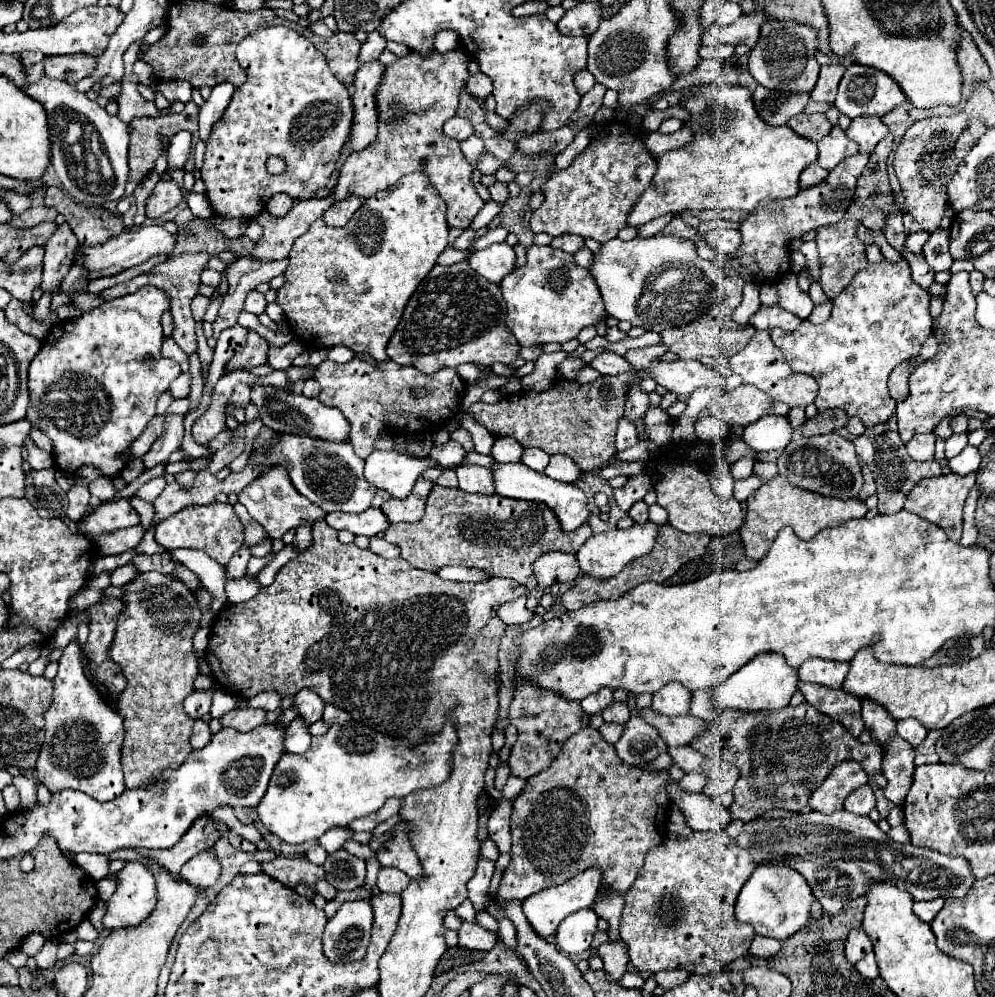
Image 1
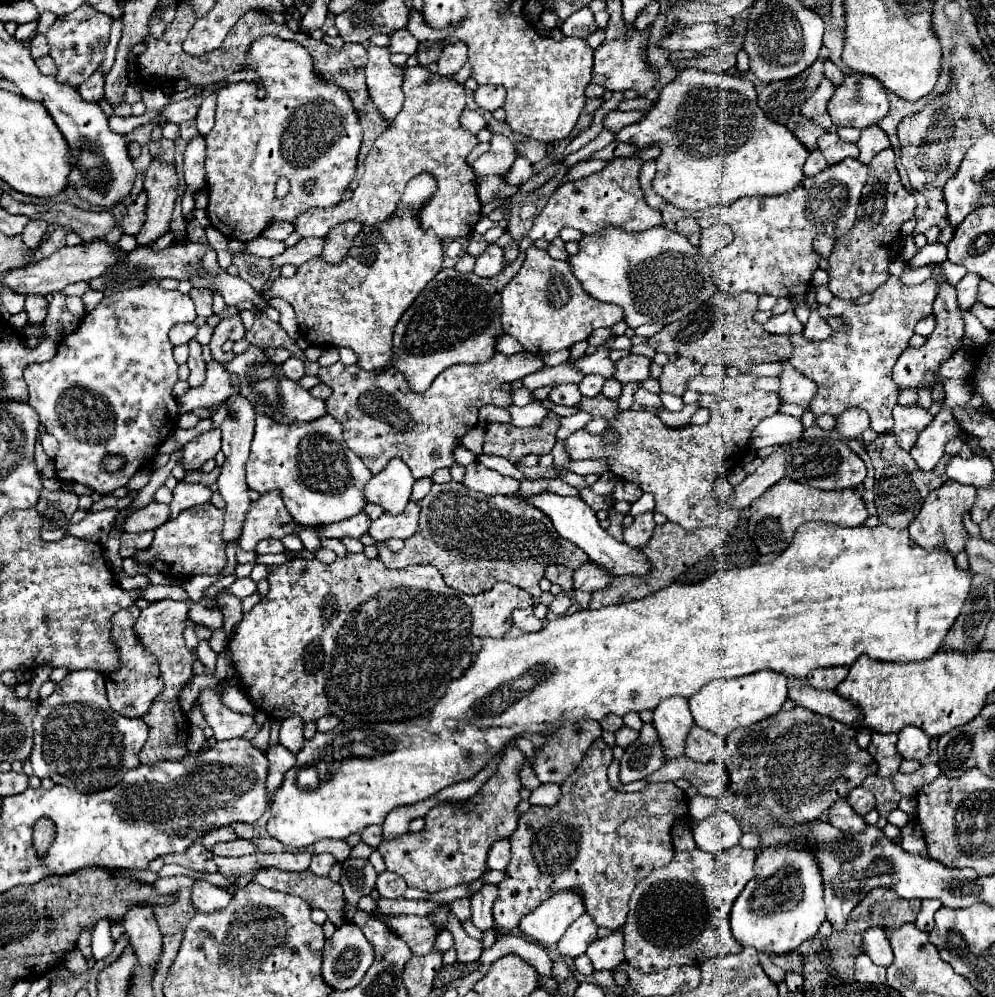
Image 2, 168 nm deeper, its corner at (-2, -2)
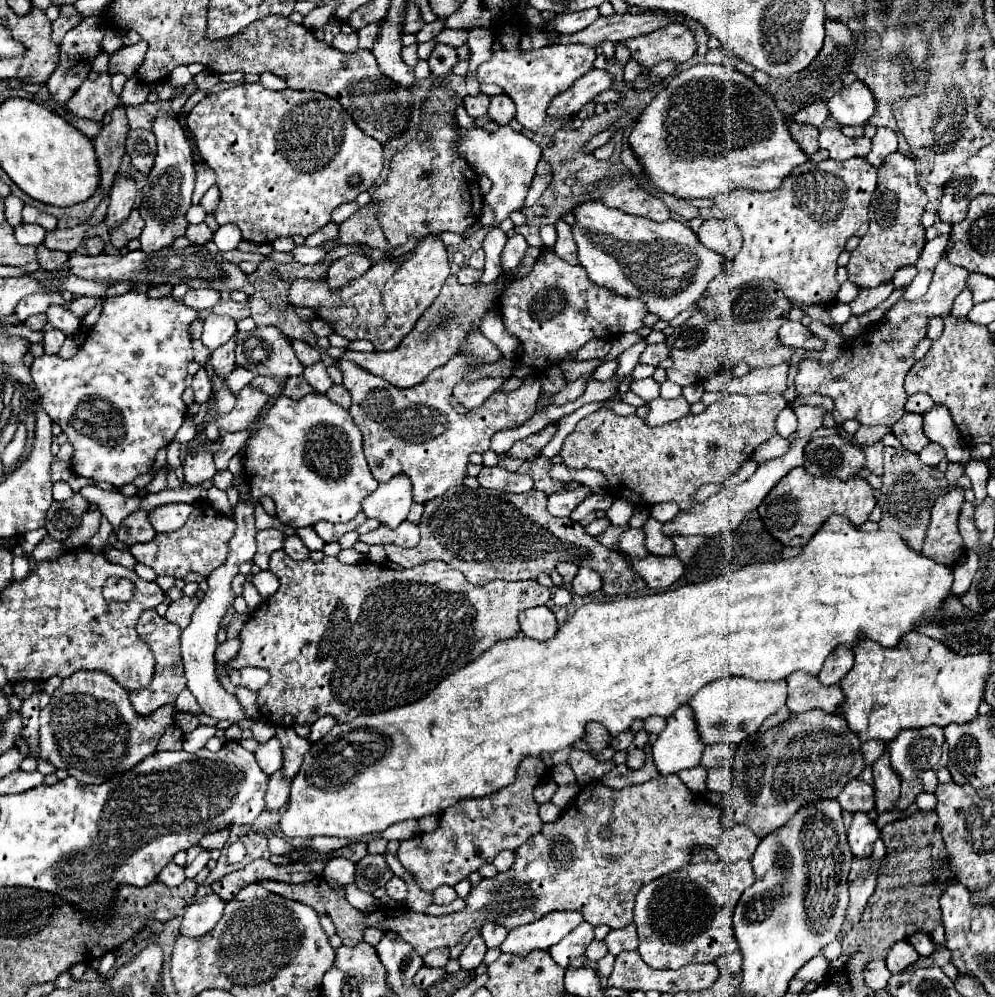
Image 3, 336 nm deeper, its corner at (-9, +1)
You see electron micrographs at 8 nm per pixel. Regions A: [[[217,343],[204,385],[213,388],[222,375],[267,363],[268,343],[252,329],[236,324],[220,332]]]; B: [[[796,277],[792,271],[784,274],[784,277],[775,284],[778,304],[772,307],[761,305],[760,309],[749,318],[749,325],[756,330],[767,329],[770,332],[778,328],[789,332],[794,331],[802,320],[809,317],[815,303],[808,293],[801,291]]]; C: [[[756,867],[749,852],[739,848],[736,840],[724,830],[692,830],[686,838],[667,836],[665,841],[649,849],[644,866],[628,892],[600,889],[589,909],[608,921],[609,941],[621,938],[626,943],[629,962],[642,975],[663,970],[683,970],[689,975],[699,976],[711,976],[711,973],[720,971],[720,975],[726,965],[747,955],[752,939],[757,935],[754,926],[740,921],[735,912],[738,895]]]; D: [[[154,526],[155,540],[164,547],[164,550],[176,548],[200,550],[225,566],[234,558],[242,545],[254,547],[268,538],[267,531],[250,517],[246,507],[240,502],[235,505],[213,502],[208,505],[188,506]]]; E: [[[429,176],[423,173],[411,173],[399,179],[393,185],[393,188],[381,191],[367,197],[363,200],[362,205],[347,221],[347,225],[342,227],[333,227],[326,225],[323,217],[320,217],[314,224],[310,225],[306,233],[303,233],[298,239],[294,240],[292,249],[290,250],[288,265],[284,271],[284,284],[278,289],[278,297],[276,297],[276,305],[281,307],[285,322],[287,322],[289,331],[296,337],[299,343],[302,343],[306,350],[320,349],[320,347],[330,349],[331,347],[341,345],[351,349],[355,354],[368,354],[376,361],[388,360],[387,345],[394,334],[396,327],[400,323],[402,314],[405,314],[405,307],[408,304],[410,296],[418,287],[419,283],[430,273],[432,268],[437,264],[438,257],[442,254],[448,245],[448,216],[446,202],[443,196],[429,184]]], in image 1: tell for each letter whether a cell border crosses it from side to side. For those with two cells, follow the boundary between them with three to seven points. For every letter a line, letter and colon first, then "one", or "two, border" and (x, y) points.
A: two, border (247, 330), (243, 348), (225, 363), (222, 371), (223, 374)
B: two, border (777, 304), (779, 307), (795, 314), (801, 320)
C: two, border (624, 893), (624, 903), (618, 922), (619, 937)
D: two, border (233, 505), (233, 511), (243, 526), (245, 544)
E: one

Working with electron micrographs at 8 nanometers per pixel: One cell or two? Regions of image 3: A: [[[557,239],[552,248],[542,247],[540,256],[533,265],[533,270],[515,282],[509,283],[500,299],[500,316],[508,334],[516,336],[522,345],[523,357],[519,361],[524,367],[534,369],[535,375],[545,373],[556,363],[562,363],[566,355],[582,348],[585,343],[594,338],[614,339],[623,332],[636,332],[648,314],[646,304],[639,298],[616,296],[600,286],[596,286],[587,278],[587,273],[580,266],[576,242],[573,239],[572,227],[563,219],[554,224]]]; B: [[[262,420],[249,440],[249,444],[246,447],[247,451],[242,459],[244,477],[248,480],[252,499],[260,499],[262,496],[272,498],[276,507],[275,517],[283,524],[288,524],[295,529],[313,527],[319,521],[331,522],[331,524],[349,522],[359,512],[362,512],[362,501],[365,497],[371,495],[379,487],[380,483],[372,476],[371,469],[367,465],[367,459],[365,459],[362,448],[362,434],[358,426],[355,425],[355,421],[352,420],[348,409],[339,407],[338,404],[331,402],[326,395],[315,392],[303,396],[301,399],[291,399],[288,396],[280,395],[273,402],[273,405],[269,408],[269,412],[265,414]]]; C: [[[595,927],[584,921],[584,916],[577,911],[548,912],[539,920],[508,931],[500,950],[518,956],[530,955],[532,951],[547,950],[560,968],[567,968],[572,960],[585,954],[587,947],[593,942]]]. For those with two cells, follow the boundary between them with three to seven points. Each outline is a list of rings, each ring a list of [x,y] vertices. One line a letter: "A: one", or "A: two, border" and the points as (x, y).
A: two, border (552, 248), (569, 263), (578, 263)
B: one
C: two, border (583, 921), (555, 943), (548, 951)

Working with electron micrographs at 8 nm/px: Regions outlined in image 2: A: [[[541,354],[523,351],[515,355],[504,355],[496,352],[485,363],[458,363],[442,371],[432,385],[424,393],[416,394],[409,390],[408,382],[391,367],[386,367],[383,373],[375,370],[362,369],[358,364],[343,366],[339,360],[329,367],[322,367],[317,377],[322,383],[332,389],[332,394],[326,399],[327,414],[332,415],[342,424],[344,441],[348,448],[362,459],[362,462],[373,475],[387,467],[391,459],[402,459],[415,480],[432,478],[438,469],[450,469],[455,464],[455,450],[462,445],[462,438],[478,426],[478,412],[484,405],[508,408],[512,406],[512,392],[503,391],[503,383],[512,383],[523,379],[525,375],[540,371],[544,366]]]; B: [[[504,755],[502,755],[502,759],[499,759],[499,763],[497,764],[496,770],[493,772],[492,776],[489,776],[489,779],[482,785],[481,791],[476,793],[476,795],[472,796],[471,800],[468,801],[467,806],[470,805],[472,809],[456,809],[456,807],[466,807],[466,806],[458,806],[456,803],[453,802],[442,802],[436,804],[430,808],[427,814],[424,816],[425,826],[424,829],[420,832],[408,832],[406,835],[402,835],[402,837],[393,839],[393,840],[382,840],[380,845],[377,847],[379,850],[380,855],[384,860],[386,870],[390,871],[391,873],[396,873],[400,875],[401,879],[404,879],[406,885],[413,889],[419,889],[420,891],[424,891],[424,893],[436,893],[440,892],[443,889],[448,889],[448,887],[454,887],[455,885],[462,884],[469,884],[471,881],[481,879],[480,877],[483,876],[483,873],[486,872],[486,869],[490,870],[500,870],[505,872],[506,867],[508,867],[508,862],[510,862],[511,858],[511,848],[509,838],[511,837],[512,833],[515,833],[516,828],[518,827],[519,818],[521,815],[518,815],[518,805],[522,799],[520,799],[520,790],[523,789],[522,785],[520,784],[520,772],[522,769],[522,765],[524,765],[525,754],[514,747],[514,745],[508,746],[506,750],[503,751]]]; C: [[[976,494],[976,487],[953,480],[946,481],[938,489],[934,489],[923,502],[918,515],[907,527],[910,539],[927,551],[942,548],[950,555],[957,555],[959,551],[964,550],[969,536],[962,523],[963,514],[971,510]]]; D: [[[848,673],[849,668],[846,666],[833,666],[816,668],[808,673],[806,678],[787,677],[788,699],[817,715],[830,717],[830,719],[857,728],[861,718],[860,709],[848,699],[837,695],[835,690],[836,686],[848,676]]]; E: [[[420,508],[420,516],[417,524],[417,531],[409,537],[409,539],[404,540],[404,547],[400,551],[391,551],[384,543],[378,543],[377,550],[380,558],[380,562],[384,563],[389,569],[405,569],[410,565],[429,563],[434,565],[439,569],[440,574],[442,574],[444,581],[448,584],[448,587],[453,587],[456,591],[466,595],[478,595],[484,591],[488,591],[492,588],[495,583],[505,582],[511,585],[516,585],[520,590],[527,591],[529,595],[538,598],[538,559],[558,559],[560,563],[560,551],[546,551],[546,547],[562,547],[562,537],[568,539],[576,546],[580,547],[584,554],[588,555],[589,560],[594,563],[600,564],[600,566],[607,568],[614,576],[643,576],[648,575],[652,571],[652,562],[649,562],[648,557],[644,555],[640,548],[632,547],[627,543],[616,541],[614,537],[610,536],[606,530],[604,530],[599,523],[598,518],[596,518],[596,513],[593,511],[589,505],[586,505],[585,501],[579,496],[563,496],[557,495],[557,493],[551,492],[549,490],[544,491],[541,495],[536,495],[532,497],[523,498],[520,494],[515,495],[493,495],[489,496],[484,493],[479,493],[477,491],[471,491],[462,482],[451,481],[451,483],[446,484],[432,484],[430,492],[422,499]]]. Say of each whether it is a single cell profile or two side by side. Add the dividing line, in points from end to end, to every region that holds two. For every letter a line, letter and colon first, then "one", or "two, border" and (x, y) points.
A: one
B: two, border (508, 840), (505, 838), (497, 840), (491, 845), (486, 857), (487, 868)
C: one
D: two, border (806, 678), (805, 680), (816, 689), (834, 690)
E: two, border (526, 500), (539, 508), (551, 521), (555, 530), (562, 536)

